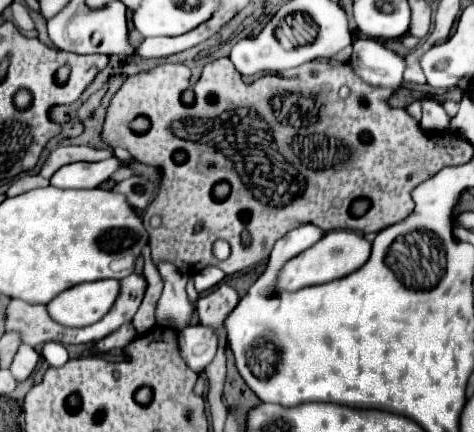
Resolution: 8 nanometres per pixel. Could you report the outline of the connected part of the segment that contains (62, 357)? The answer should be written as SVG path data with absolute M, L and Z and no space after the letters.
M48 342L42 346L42 358L52 366L52 368L58 368L58 366L64 366L66 360L68 360L68 352L62 344L58 342Z

